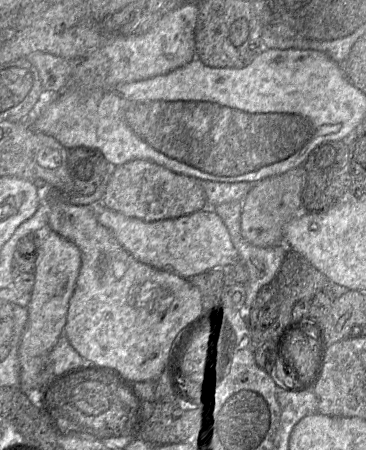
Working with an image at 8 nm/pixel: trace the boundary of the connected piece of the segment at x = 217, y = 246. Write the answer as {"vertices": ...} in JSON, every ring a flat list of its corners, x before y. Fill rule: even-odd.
{"vertices":[[100,203,90,206,99,223,111,231,135,260,153,268,173,272,188,279,203,271,239,261,226,226,210,206,187,215,151,222,124,216]]}

